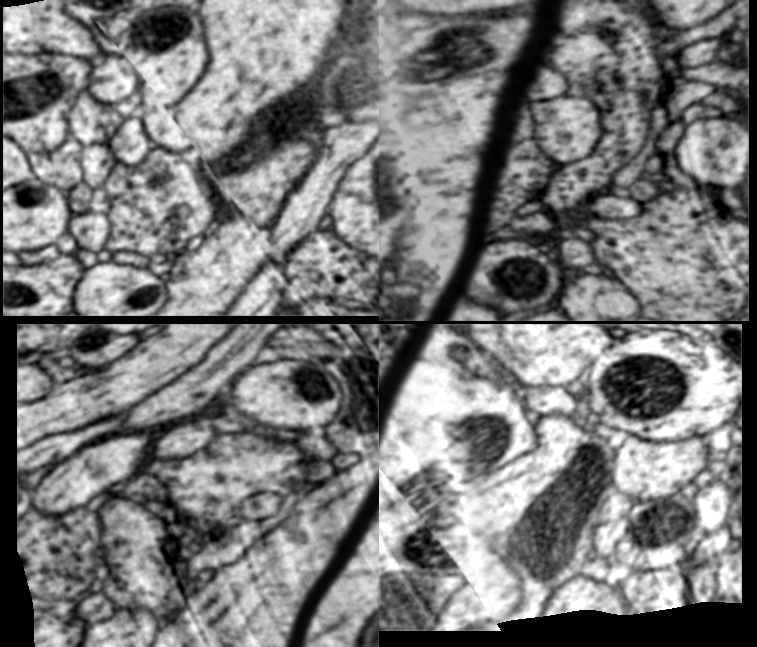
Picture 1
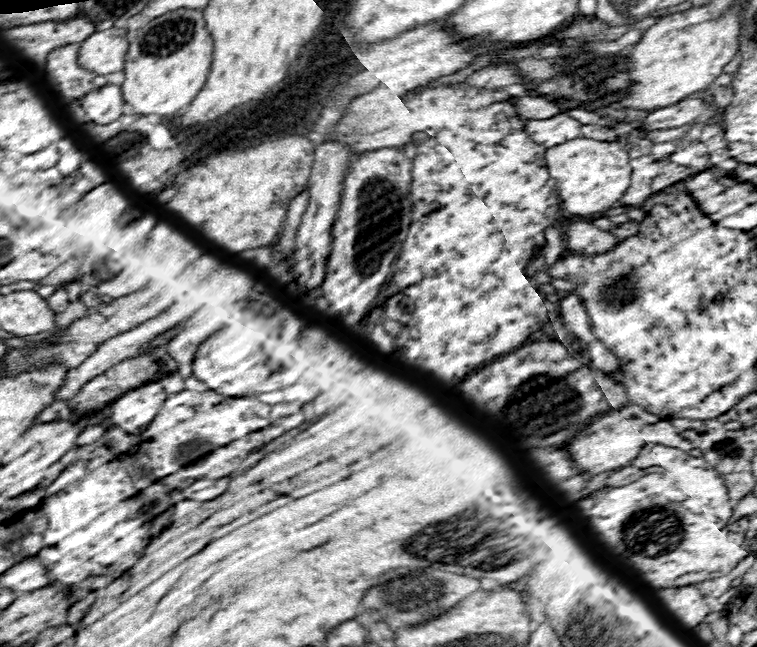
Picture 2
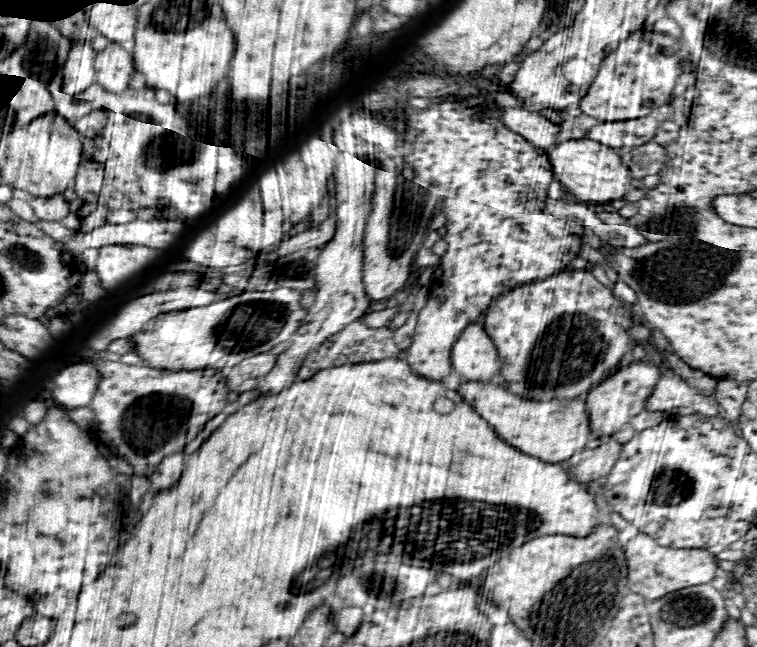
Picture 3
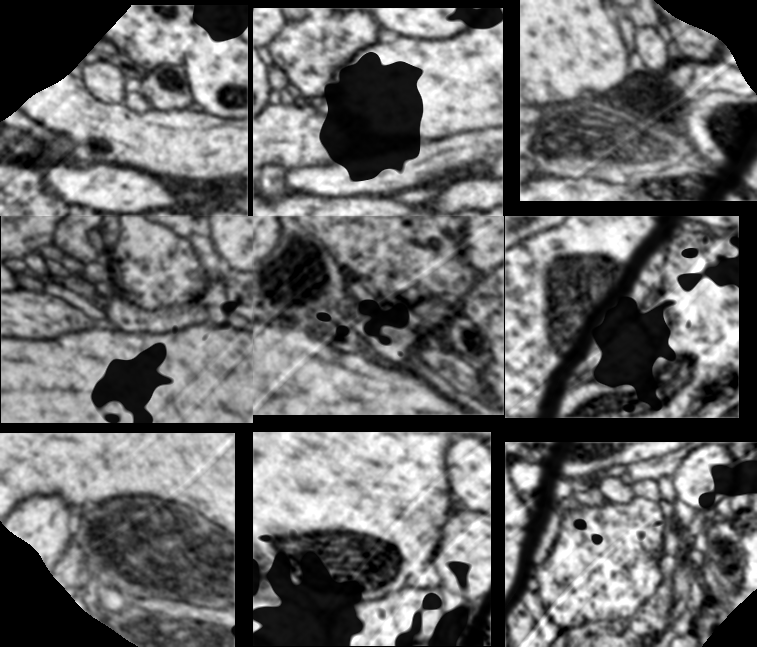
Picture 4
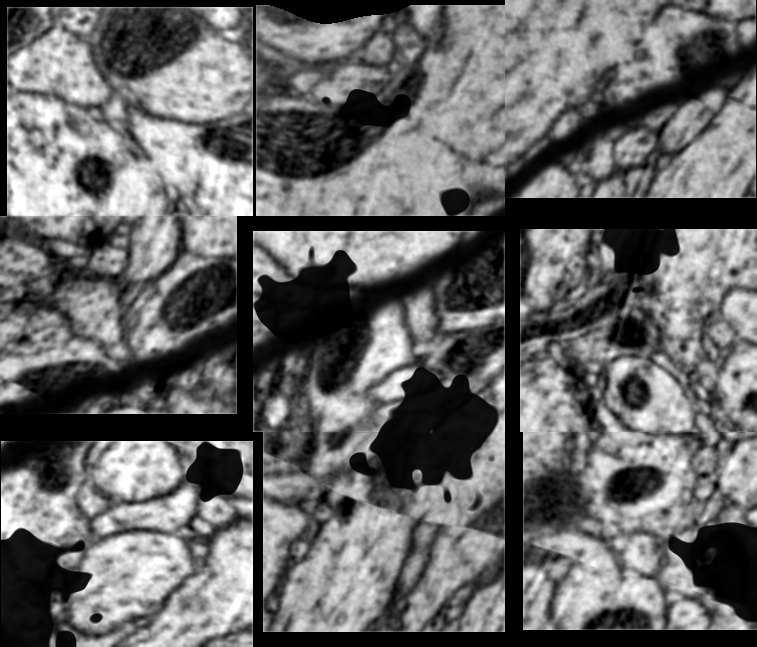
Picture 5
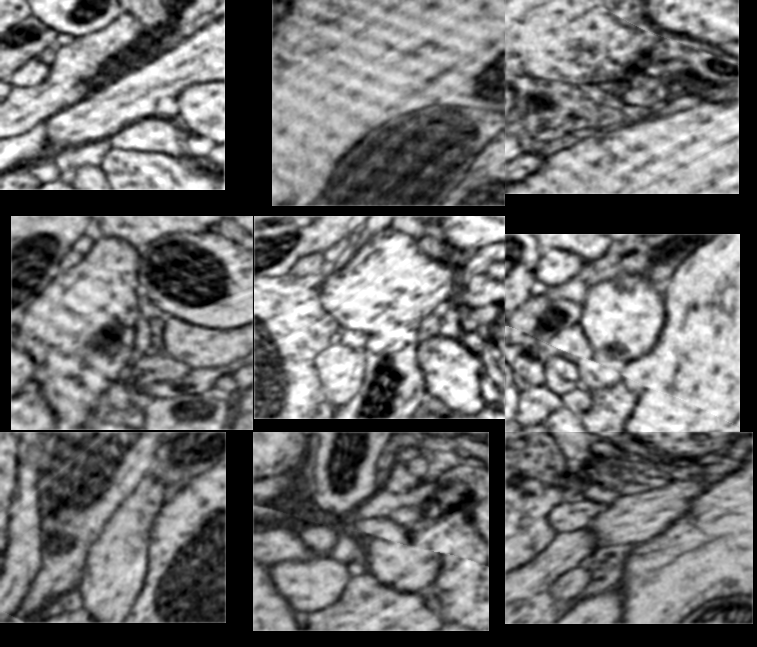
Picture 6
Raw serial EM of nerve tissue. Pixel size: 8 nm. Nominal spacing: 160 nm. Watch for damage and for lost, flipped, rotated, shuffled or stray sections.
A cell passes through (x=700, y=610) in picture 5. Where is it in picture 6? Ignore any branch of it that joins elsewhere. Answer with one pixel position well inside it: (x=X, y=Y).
(x=555, y=266)

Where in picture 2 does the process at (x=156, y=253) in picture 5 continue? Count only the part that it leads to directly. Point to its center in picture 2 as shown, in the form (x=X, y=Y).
(x=613, y=442)

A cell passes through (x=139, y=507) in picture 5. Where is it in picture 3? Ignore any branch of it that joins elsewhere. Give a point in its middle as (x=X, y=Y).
(x=626, y=134)

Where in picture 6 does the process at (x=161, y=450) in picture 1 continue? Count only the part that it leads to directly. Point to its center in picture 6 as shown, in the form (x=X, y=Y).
(x=153, y=137)

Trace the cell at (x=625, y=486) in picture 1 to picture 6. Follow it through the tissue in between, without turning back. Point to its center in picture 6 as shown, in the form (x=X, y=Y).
(x=203, y=347)

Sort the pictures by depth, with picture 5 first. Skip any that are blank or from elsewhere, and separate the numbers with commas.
5, 3, 2, 1, 4, 6

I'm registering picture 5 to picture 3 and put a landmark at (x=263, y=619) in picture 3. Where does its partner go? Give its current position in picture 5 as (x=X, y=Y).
(x=458, y=24)

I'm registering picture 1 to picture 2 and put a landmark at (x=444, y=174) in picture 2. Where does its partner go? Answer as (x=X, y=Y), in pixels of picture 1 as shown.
(x=451, y=138)

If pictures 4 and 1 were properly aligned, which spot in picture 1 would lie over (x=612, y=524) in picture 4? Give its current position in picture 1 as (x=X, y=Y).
(x=666, y=242)

